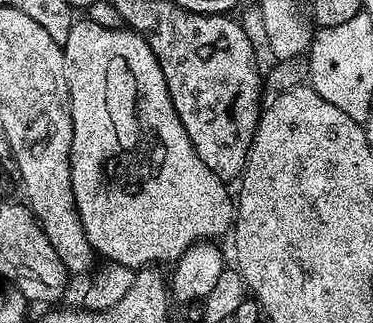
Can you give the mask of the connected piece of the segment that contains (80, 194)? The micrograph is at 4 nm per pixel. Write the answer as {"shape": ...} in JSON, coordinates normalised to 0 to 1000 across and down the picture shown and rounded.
{"shape":[[[231,53],[209,56],[190,77],[190,102],[180,102],[180,127],[169,139],[174,161],[174,223],[180,226],[180,276],[185,279],[185,322],[190,325],[190,567],[196,607],[206,635],[206,656],[223,684],[223,709],[233,721],[233,746],[249,762],[252,780],[273,805],[316,814],[332,827],[375,833],[399,827],[408,814],[453,814],[483,802],[496,777],[528,752],[579,743],[614,700],[627,700],[625,616],[614,607],[609,567],[592,557],[544,505],[512,443],[491,375],[480,375],[480,350],[458,313],[458,288],[448,276],[448,251],[437,238],[437,214],[426,214],[426,189],[416,164],[405,164],[405,139],[362,96],[335,84],[276,87]]]}

